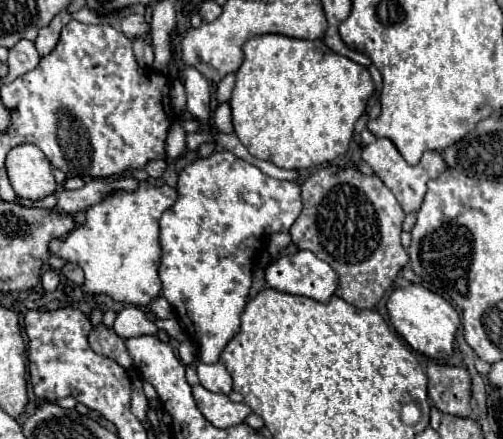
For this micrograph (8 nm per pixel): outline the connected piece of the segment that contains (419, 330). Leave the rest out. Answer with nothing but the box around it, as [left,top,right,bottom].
[387,283,459,359]

